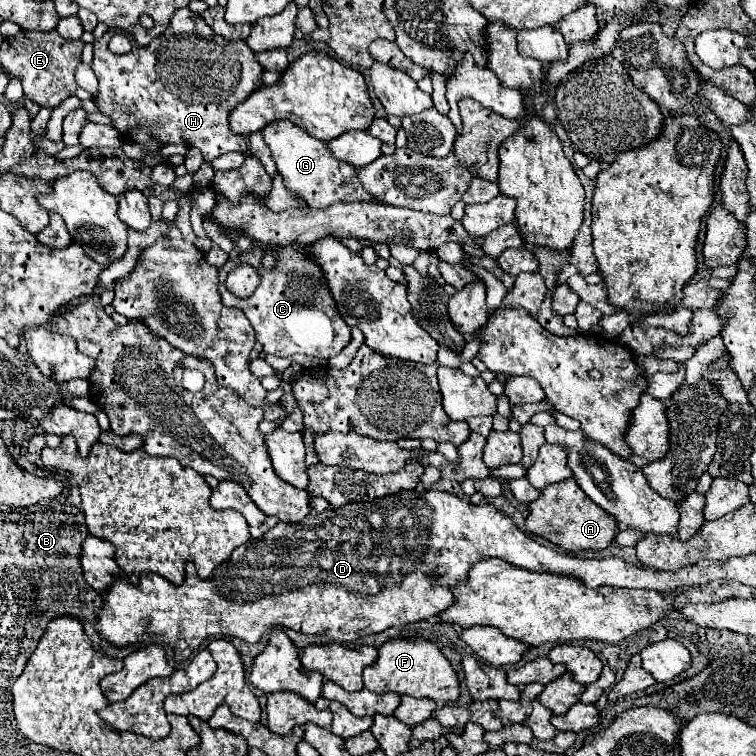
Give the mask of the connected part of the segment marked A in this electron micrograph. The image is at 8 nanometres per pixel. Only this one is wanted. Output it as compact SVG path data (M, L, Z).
M567 478L559 484L551 484L541 490L539 498L529 504L525 528L529 534L543 536L547 542L567 552L603 550L613 544L613 538L617 534L617 524L613 516L605 514L597 504L589 502L589 498L585 498L585 492L577 486L575 478Z

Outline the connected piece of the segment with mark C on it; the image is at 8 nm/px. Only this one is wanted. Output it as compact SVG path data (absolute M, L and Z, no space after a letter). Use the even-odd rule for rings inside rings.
M255 246L249 254L239 254L235 260L227 260L219 268L221 302L225 306L241 308L245 312L245 316L251 320L257 332L257 342L265 348L265 354L283 358L305 354L325 360L337 356L349 344L351 330L345 324L345 320L337 314L337 306L333 302L333 296L329 294L329 286L325 286L325 276L321 274L321 268L315 266L317 262L313 262L313 258L305 254L305 250L281 248L281 266L277 266L277 270L265 270L265 266L261 266L263 256L265 248ZM239 262L255 266L261 276L261 286L247 300L235 298L229 290L225 290L225 278L229 270L233 270Z

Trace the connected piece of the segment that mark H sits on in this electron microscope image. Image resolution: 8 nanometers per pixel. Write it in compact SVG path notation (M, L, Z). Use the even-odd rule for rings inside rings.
M181 8L173 14L173 20L165 28L161 36L157 36L149 46L133 44L129 54L117 56L109 48L109 34L97 38L93 42L95 58L93 58L93 72L99 80L99 92L93 98L99 112L111 118L111 126L127 140L145 148L145 152L157 152L165 144L185 144L189 148L199 148L207 162L227 154L227 152L247 152L249 144L247 138L237 136L225 124L225 116L243 102L257 86L261 86L263 66L257 62L255 52L249 50L245 42L231 42L223 36L215 34L199 14L191 12L189 8Z

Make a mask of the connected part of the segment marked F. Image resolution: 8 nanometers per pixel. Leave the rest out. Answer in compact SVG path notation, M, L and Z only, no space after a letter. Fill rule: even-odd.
M389 640L379 648L379 658L373 666L367 666L363 672L363 684L375 694L409 694L415 698L431 698L437 702L457 702L459 698L459 680L449 660L441 650L427 640Z

